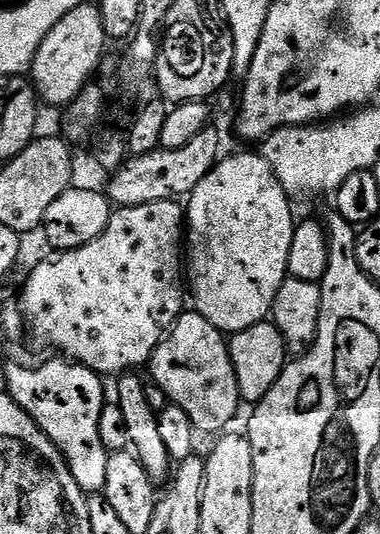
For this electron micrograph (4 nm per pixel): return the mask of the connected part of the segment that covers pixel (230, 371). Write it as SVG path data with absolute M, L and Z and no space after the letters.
M186 310L181 313L175 326L149 359L147 372L153 375L152 383L159 385L163 390L166 401L172 407L183 410L187 418L191 418L193 427L198 433L224 433L228 429L225 427L236 418L237 407L242 407L243 401L239 394L239 386L235 382L235 368L231 362L226 333L211 326L211 322L207 322L207 318L203 318L196 310Z

